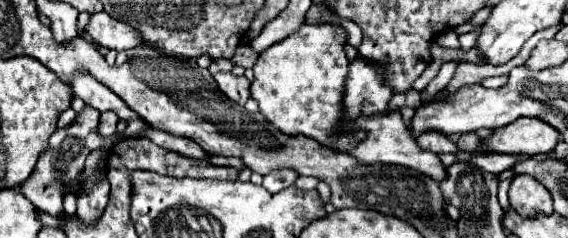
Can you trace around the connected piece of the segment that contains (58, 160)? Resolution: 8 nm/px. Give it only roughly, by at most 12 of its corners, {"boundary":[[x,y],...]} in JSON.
{"boundary":[[86,107],[56,129],[32,175],[20,187],[50,215],[62,211],[62,177],[76,179],[102,139],[100,113]]}

